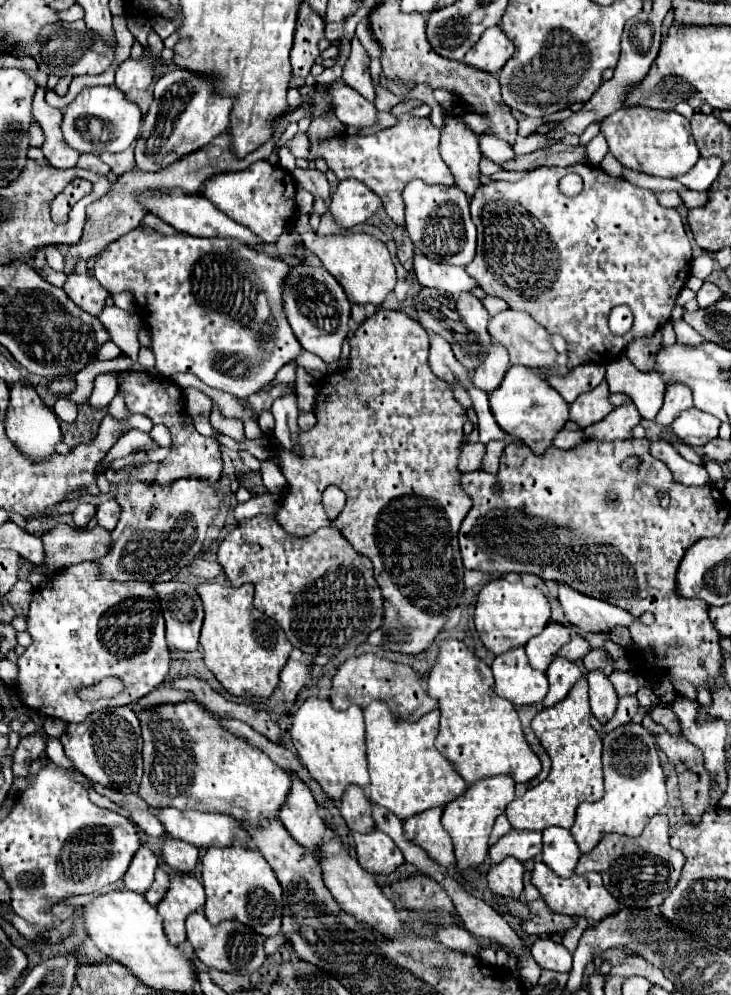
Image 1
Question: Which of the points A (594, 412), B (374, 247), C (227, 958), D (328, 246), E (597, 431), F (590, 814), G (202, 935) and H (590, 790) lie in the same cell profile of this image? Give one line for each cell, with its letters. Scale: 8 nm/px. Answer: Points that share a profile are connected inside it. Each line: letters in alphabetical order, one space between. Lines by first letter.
A
B D
C G
E
F
H

